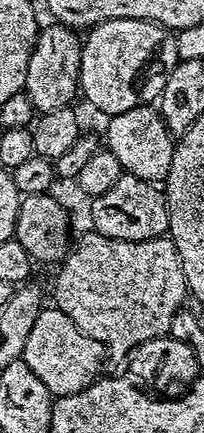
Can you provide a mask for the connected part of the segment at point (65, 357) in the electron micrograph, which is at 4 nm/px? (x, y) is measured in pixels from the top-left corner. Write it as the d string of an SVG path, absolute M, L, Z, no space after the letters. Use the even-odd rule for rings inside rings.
M45 307L37 315L37 323L33 323L33 331L29 331L29 339L25 339L25 347L21 360L49 387L56 398L73 395L77 391L85 391L95 381L100 380L103 369L105 350L103 344L89 335L85 335L57 307Z

